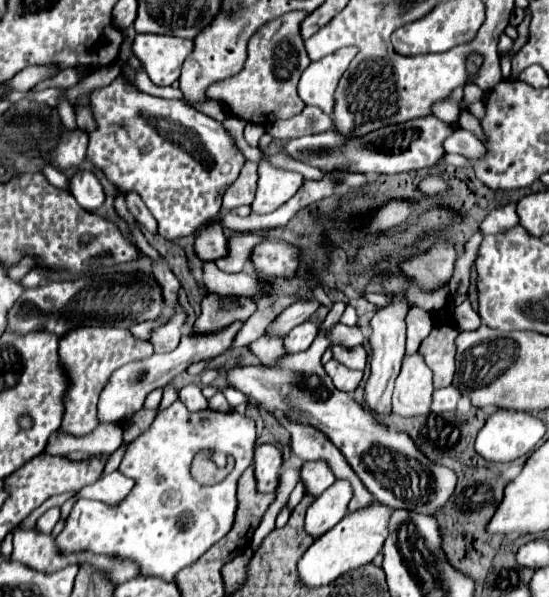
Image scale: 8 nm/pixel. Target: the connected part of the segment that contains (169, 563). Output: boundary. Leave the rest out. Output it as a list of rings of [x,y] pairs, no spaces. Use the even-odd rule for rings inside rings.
[[[175,401],[169,409],[161,411],[153,425],[139,435],[135,441],[129,443],[123,461],[119,469],[135,479],[135,487],[127,495],[127,499],[117,507],[107,507],[101,501],[89,501],[79,499],[73,507],[65,529],[57,535],[57,547],[61,553],[73,553],[73,551],[95,551],[95,553],[107,553],[107,555],[121,555],[137,561],[141,565],[141,575],[155,575],[165,581],[173,581],[175,575],[195,563],[213,543],[217,543],[221,537],[229,533],[235,521],[237,511],[237,479],[241,473],[253,463],[253,449],[255,449],[257,433],[255,433],[255,421],[233,413],[219,413],[219,411],[197,411],[191,413],[181,401]],[[209,451],[209,459],[213,463],[223,461],[227,455],[235,459],[235,469],[215,485],[199,485],[191,477],[191,461],[197,453]]]

